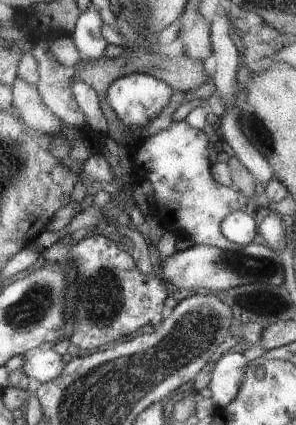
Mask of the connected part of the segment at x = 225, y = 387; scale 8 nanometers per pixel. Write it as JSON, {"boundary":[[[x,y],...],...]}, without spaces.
{"boundary":[[[224,353],[211,370],[208,387],[214,407],[225,407],[235,397],[247,361],[242,353]]]}

